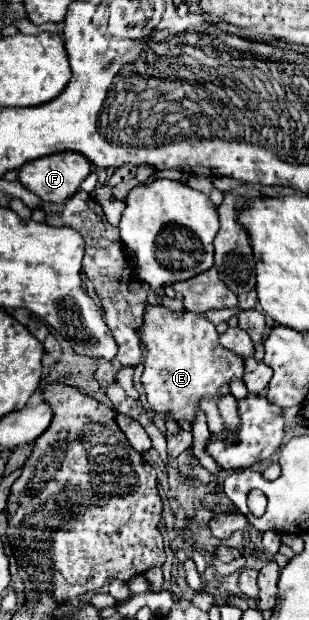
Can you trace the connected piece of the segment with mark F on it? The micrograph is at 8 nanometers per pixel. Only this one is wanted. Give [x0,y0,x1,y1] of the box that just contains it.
[19,152,91,202]

